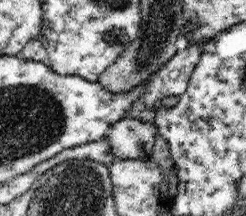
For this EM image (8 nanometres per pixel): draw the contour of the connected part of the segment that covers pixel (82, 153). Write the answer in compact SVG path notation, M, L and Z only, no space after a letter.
M101 139L83 146L65 149L58 155L55 155L55 157L31 169L29 173L32 173L32 175L38 178L43 175L43 173L47 173L49 169L61 165L63 161L75 161L75 159L90 159L90 161L103 163L105 165L111 165L116 162L116 158L112 155L109 140Z

